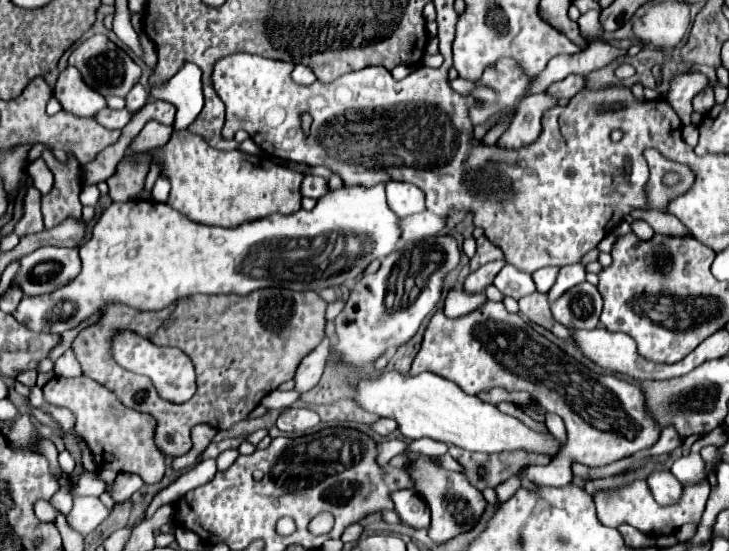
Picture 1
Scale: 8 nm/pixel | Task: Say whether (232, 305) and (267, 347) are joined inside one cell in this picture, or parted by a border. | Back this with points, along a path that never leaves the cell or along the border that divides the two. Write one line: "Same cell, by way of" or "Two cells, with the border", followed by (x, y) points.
Same cell, by way of (251, 323)

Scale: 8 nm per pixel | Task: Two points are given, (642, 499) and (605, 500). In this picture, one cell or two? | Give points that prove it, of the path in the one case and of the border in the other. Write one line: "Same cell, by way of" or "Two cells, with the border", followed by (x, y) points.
Same cell, by way of (637, 494)

